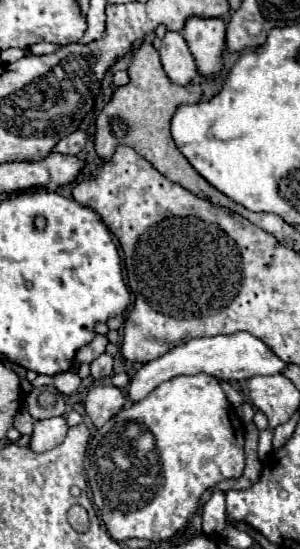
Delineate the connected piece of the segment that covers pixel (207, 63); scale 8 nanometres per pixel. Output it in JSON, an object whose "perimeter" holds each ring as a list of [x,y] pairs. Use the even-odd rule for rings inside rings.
{"perimeter":[[[192,16],[182,28],[182,36],[202,74],[214,74],[222,66],[226,24],[220,18]]]}

